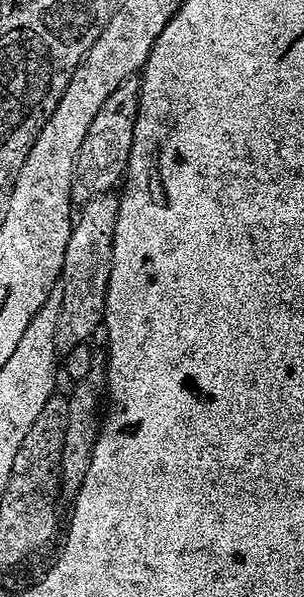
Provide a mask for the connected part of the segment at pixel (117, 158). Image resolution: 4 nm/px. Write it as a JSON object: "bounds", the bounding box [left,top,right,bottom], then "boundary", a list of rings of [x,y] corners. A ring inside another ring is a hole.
{"bounds":[73,81,141,200],"boundary":[[[138,81],[124,82],[109,100],[97,112],[93,124],[89,128],[89,136],[85,136],[85,144],[79,153],[79,162],[75,165],[75,181],[73,194],[76,199],[90,200],[100,194],[110,194],[115,185],[124,181],[127,165],[133,152],[135,129],[139,119],[139,92],[141,86]]]}

